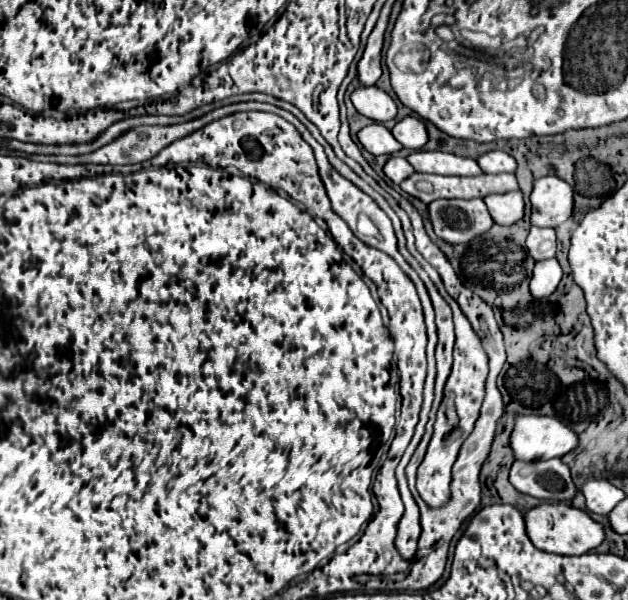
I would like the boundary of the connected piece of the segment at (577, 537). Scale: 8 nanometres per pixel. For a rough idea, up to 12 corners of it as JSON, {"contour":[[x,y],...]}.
{"contour":[[565,503],[525,513],[535,547],[583,555],[605,539],[601,523]]}

